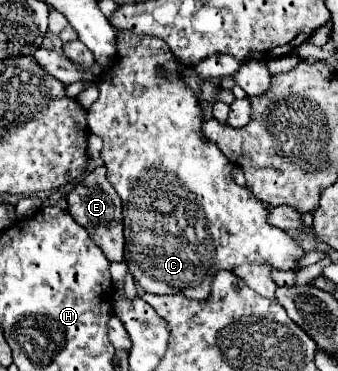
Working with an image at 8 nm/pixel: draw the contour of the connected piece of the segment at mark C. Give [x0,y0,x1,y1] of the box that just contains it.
[88,31,304,301]

